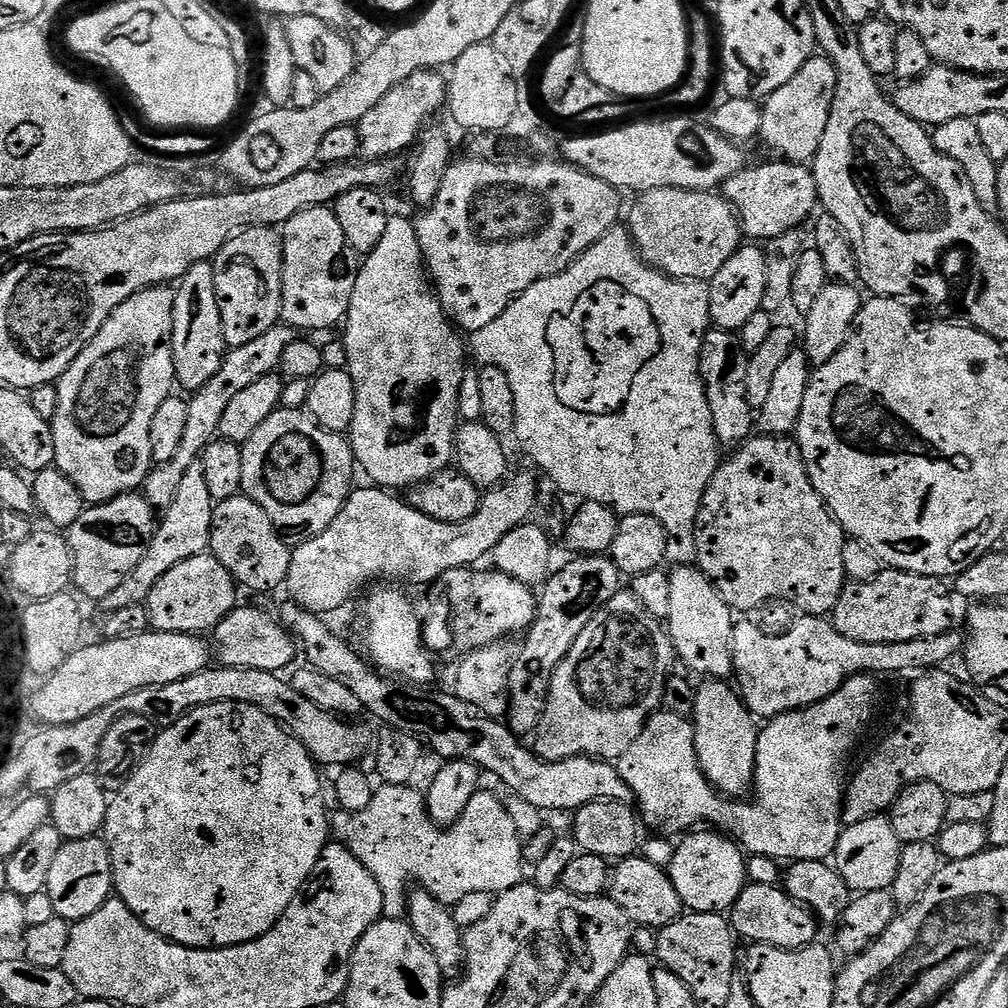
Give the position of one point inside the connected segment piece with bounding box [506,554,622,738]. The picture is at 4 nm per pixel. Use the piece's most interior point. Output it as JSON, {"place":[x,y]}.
{"place":[572,595]}

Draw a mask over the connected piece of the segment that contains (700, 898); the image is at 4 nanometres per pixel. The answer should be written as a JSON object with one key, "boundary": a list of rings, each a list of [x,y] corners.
{"boundary":[[[692,830],[675,845],[670,875],[674,882],[674,890],[678,890],[678,898],[682,898],[688,912],[724,914],[735,906],[746,886],[746,853],[735,840],[719,831]]]}

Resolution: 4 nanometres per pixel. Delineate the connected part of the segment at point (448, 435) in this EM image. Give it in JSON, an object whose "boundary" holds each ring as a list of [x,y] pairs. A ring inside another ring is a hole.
{"boundary":[[[389,215],[386,222],[386,230],[382,233],[382,242],[374,246],[374,250],[363,257],[358,282],[354,286],[354,294],[350,298],[348,315],[343,321],[342,339],[346,346],[346,358],[348,366],[346,371],[352,375],[352,381],[356,387],[356,405],[354,406],[354,422],[350,429],[350,443],[352,445],[352,455],[356,457],[359,467],[364,467],[364,472],[369,476],[373,485],[385,490],[407,489],[413,484],[421,484],[434,474],[438,474],[443,468],[449,467],[453,463],[456,451],[456,429],[458,427],[458,417],[460,415],[460,387],[462,378],[466,371],[464,356],[466,360],[466,344],[459,340],[457,329],[454,327],[444,308],[440,305],[440,298],[436,295],[430,277],[426,271],[424,255],[420,249],[420,243],[416,237],[416,225],[411,219],[404,216]]]}

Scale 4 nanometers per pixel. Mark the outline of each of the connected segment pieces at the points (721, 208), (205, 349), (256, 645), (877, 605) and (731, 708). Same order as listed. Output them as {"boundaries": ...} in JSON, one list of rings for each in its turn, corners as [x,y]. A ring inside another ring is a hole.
{"boundaries":[[[[655,188],[649,192],[643,193],[639,197],[640,200],[632,208],[632,213],[628,216],[627,227],[630,229],[632,243],[635,244],[637,252],[644,257],[644,263],[650,264],[654,268],[660,269],[665,276],[674,276],[678,280],[698,280],[701,282],[711,281],[714,274],[718,274],[718,270],[722,270],[722,266],[726,266],[726,262],[730,262],[730,258],[734,253],[742,247],[742,229],[740,226],[740,218],[736,211],[732,209],[731,204],[724,199],[723,195],[711,192],[691,192],[690,190],[682,190],[681,188]]],[[[211,263],[196,264],[179,281],[174,302],[174,326],[172,327],[172,353],[176,383],[185,393],[198,391],[222,366],[226,345],[222,334],[222,318],[216,297],[214,267]]],[[[237,606],[232,613],[214,629],[214,656],[223,667],[249,668],[283,673],[283,668],[291,669],[297,663],[298,645],[296,640],[284,629],[275,615],[263,612],[260,608]]],[[[885,567],[872,580],[848,582],[840,592],[830,614],[830,623],[854,642],[914,642],[918,638],[934,638],[949,631],[952,624],[952,596],[943,579],[902,572]]],[[[720,678],[705,679],[696,689],[690,723],[696,730],[696,757],[704,777],[717,792],[740,798],[753,787],[756,778],[760,728],[757,717],[744,705],[739,691],[729,684]]]]}

